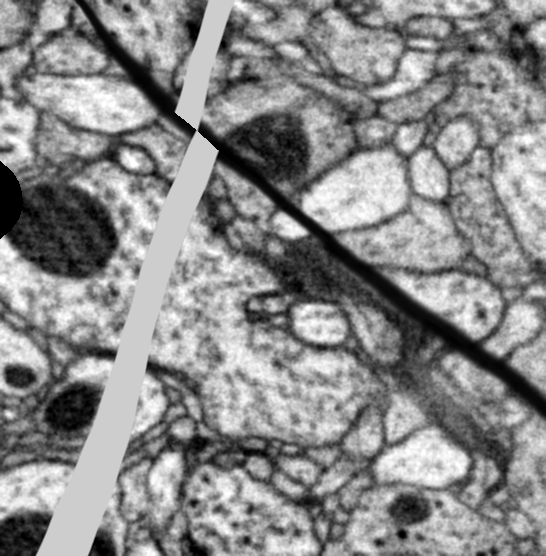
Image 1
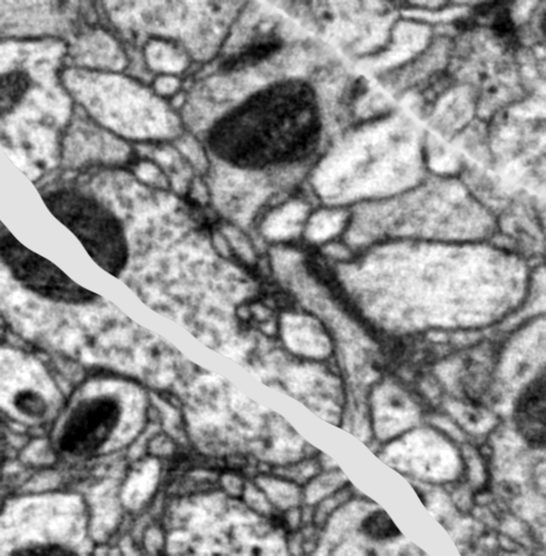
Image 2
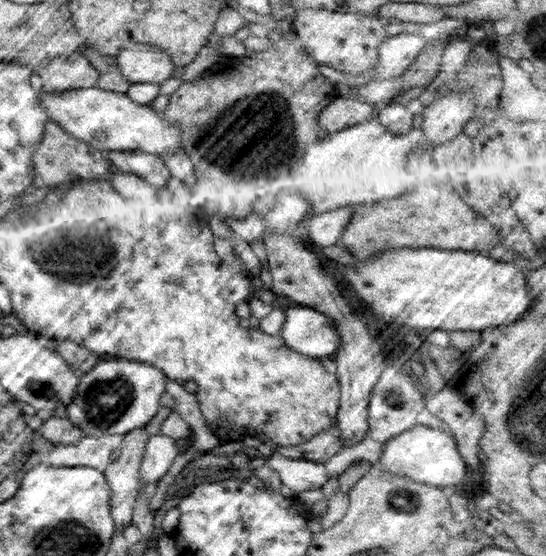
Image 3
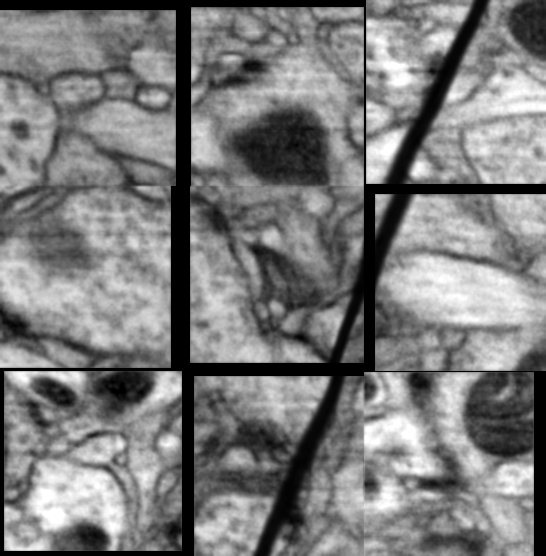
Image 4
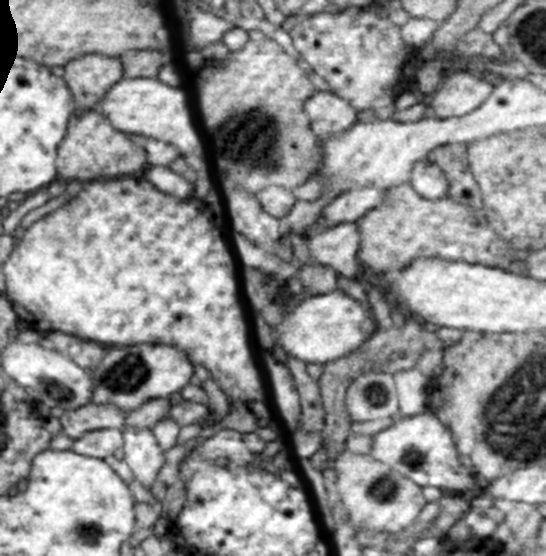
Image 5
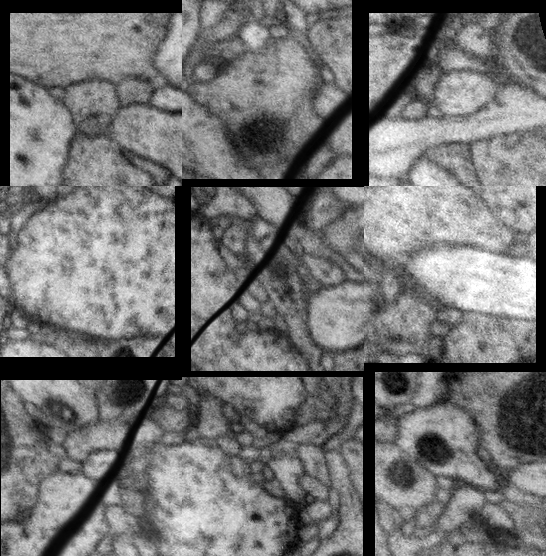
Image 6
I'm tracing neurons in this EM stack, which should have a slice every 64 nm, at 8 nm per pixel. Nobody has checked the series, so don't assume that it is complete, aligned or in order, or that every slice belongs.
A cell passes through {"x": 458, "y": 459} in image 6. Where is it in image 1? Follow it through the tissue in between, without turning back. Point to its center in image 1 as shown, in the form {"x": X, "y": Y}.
{"x": 433, "y": 459}

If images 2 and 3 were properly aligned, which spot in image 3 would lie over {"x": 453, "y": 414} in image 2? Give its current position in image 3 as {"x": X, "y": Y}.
{"x": 450, "y": 417}

